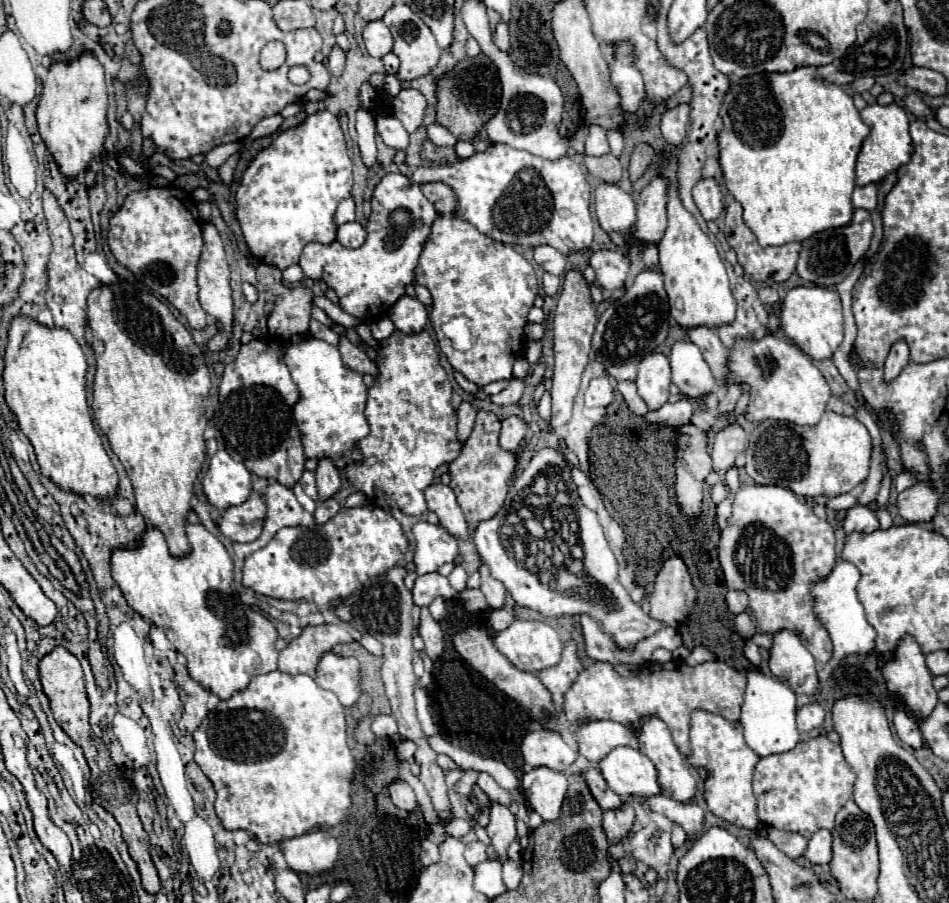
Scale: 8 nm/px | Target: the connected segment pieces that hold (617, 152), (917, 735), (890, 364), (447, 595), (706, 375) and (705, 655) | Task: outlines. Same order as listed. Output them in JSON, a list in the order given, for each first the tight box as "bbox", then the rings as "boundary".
[{"bbox":[608,131,624,157],"boundary":[[[608,131],[608,143],[610,143],[610,153],[614,157],[620,157],[622,155],[622,149],[624,149],[624,139],[618,131]]]},{"bbox":[894,711,924,749],"boundary":[[[896,711],[896,715],[894,715],[894,727],[896,727],[898,737],[906,745],[910,745],[912,749],[924,747],[924,739],[922,739],[920,729],[914,725],[914,721],[910,721],[910,717],[906,717],[904,711]]]},{"bbox":[884,339,910,381],"boundary":[[[900,339],[900,341],[896,341],[892,345],[892,349],[890,349],[888,357],[886,357],[886,363],[884,363],[884,377],[886,377],[886,381],[898,377],[898,373],[908,365],[908,361],[910,361],[910,349],[908,349],[906,341]]]},{"bbox":[412,571,458,607],"boundary":[[[438,571],[434,573],[426,573],[426,575],[420,575],[414,583],[414,589],[412,589],[412,595],[414,595],[414,603],[424,607],[424,605],[430,605],[436,597],[444,597],[444,599],[452,599],[458,591],[454,587],[450,587],[448,583],[448,577],[440,575]]]},{"bbox":[670,341,714,397],"boundary":[[[678,341],[670,353],[672,381],[690,397],[704,397],[714,389],[714,377],[700,349],[692,341]]]},{"bbox":[684,647,714,665],"boundary":[[[696,647],[696,649],[684,659],[684,663],[686,663],[686,665],[698,665],[698,663],[702,663],[702,661],[710,661],[710,659],[714,659],[714,655],[712,655],[708,649]]]}]

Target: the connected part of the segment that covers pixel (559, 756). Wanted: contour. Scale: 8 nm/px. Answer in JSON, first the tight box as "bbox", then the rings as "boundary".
{"bbox":[522,729,576,771],"boundary":[[[550,729],[528,733],[522,741],[522,755],[530,767],[548,767],[552,771],[566,771],[576,759],[562,735]]]}

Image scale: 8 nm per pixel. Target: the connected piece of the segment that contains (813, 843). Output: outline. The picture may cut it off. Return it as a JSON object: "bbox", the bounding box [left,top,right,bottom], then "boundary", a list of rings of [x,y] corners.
{"bbox":[804,829,832,865],"boundary":[[[828,829],[816,831],[810,839],[810,845],[808,845],[804,857],[814,865],[828,863],[832,859],[832,833]]]}

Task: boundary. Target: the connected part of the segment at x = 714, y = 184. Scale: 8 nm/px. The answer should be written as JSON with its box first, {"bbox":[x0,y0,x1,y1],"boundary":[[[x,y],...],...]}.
{"bbox":[692,177,724,221],"boundary":[[[716,177],[700,179],[694,185],[692,195],[694,195],[694,203],[698,205],[698,209],[700,209],[700,213],[702,213],[702,217],[706,221],[716,219],[724,211],[722,193],[720,193],[720,185],[718,185],[718,179]]]}

